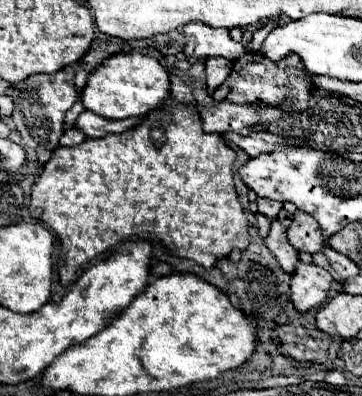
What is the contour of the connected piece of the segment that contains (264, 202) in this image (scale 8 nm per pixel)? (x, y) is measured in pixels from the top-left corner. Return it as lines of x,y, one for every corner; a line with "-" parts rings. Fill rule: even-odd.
258,197
258,211
262,213
262,215
266,215
268,219
276,219
276,215
278,215
278,211
282,209
282,203
274,203
272,199
262,199
262,197

